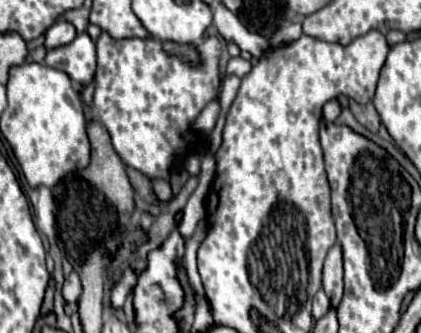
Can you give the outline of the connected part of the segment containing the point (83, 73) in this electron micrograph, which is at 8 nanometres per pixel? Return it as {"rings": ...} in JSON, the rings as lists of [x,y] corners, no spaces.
{"rings":[[[82,32],[74,38],[72,44],[66,44],[60,48],[50,48],[46,52],[44,64],[66,72],[68,76],[72,76],[74,82],[86,86],[94,78],[96,46],[94,46],[92,38],[86,32]]]}

